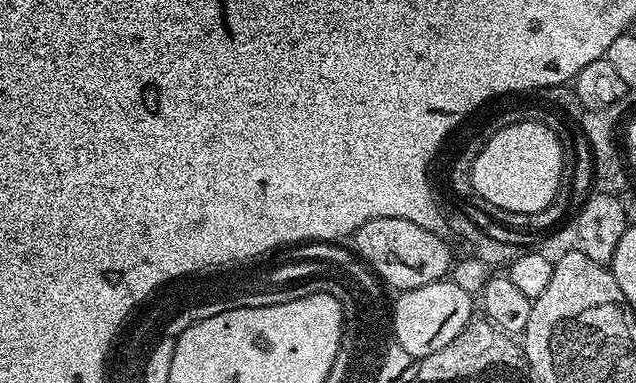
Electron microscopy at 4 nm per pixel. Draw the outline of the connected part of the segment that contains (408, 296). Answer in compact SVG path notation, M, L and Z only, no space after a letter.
M451 280L431 282L422 288L405 290L391 307L392 330L396 342L406 350L412 360L430 356L441 351L474 317L472 311L473 295L464 291Z

